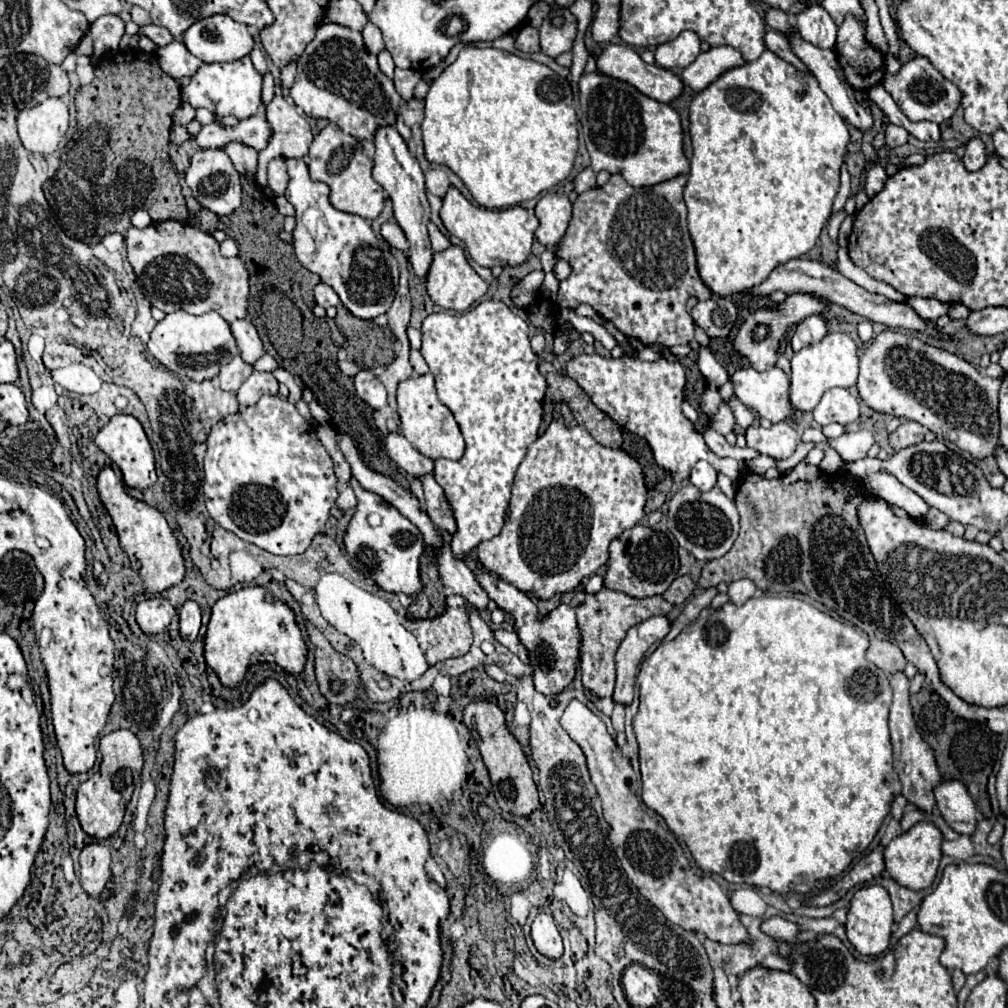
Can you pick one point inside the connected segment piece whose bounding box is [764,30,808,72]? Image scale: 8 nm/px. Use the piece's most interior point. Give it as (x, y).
(777, 42)

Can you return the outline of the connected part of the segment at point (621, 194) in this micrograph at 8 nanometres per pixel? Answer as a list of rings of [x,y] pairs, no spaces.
[[[612,174],[604,186],[580,194],[574,202],[568,232],[560,240],[558,256],[570,262],[572,272],[560,282],[558,304],[576,308],[586,302],[626,338],[636,338],[644,346],[658,344],[670,348],[692,342],[694,322],[690,322],[686,302],[690,296],[712,298],[712,294],[698,276],[696,254],[686,228],[686,204],[682,200],[686,178],[688,174],[680,174],[652,188],[634,188],[620,174]]]

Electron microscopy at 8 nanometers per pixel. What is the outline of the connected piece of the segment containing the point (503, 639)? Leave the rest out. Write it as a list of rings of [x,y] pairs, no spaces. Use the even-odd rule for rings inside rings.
[[[498,628],[498,630],[494,630],[494,636],[496,636],[496,640],[498,640],[500,644],[504,644],[506,648],[510,648],[514,654],[518,654],[522,662],[526,662],[526,664],[530,662],[530,660],[528,660],[528,652],[526,652],[526,648],[522,646],[522,642],[518,640],[518,636],[516,636],[512,630]]]

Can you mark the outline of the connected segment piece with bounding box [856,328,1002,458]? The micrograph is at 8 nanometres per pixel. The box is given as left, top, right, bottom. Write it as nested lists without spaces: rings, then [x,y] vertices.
[[[884,330],[872,344],[866,346],[862,360],[860,360],[860,376],[858,376],[858,394],[866,406],[880,414],[890,414],[898,418],[908,418],[914,420],[934,434],[944,436],[948,442],[958,446],[960,450],[970,452],[974,458],[986,458],[994,454],[998,446],[998,432],[1000,432],[1000,422],[998,422],[998,390],[1000,390],[1000,378],[988,378],[982,376],[970,362],[928,346],[920,342],[914,336],[900,334],[896,330]]]

